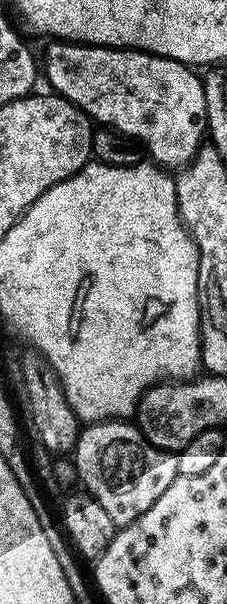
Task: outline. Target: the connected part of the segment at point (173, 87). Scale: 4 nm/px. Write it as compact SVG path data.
M53 39L48 42L43 57L43 77L49 80L54 94L65 97L89 116L89 120L106 129L131 137L143 146L156 164L169 171L177 171L189 164L203 147L207 137L205 116L207 99L205 82L196 77L190 66L170 57L155 57L139 49L115 49L108 45L82 45L75 41Z

